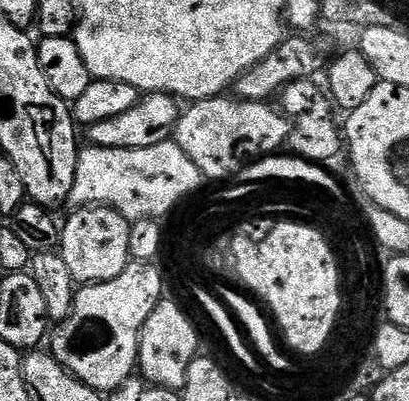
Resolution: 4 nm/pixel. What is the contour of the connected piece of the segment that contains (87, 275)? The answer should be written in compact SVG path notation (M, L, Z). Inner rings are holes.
M89 205L79 207L74 210L75 214L61 225L59 235L58 253L65 259L65 267L69 267L69 275L73 275L73 279L77 283L86 283L96 285L99 281L108 281L109 279L117 279L117 275L121 275L121 271L125 271L125 267L129 264L131 252L129 251L129 231L132 222L121 216L116 209L110 209L107 205Z

